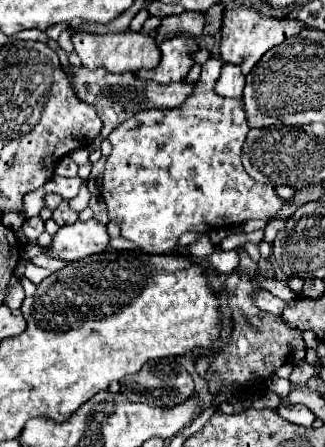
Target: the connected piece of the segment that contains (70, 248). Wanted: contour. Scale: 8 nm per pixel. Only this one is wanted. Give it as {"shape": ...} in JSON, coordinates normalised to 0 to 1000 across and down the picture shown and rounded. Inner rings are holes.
{"shape":[[[274,490],[262,499],[237,494],[218,503],[182,508],[151,553],[77,548],[71,575],[102,579],[114,570],[151,570],[163,579],[212,588],[249,575],[274,575],[286,566],[317,566],[329,548],[335,548],[335,526],[329,526],[323,503],[311,503],[292,490]]]}

